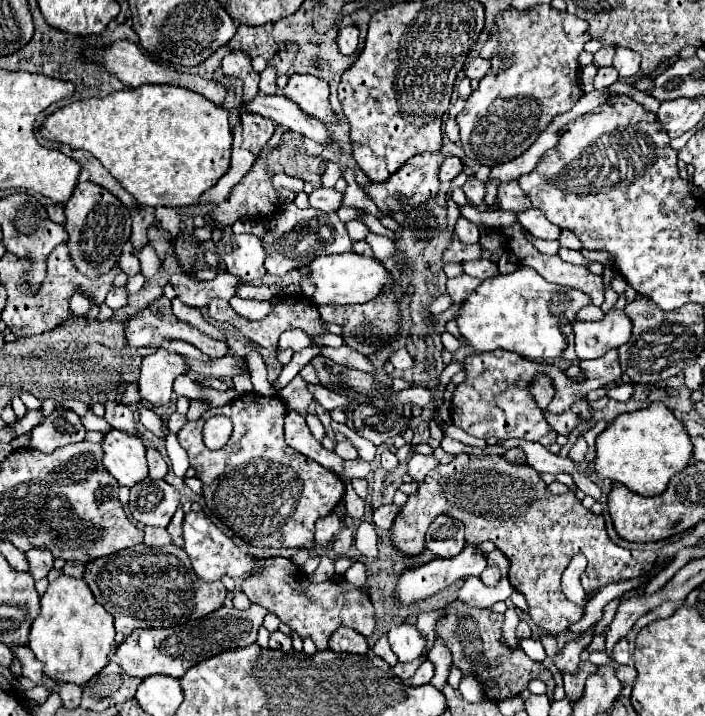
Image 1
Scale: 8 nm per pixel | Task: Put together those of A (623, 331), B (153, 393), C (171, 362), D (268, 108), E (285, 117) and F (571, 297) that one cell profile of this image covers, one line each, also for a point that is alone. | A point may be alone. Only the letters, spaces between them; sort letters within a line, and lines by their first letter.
A
B C
D E
F

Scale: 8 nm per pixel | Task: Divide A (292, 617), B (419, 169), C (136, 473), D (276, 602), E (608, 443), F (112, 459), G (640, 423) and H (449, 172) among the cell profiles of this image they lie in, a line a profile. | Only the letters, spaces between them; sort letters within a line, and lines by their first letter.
A D
B
C F
E G
H

